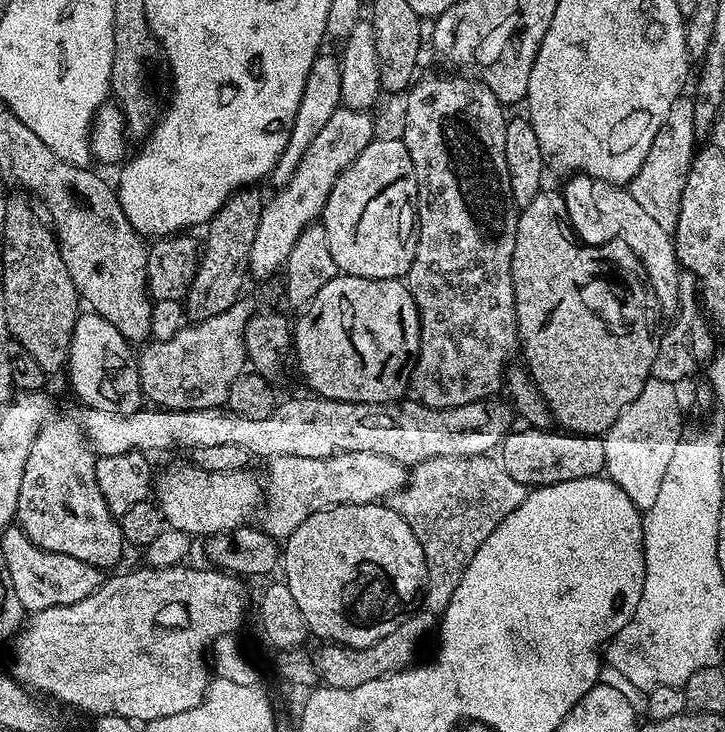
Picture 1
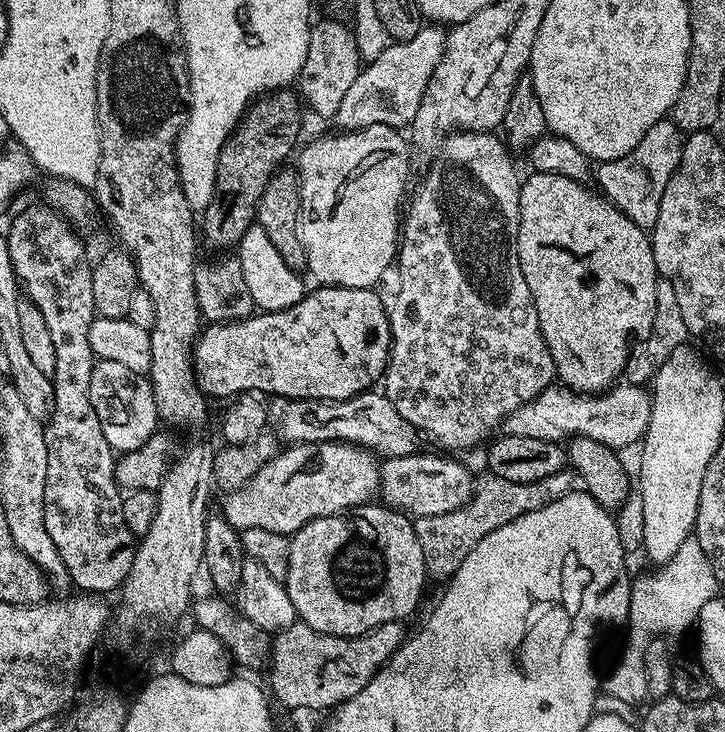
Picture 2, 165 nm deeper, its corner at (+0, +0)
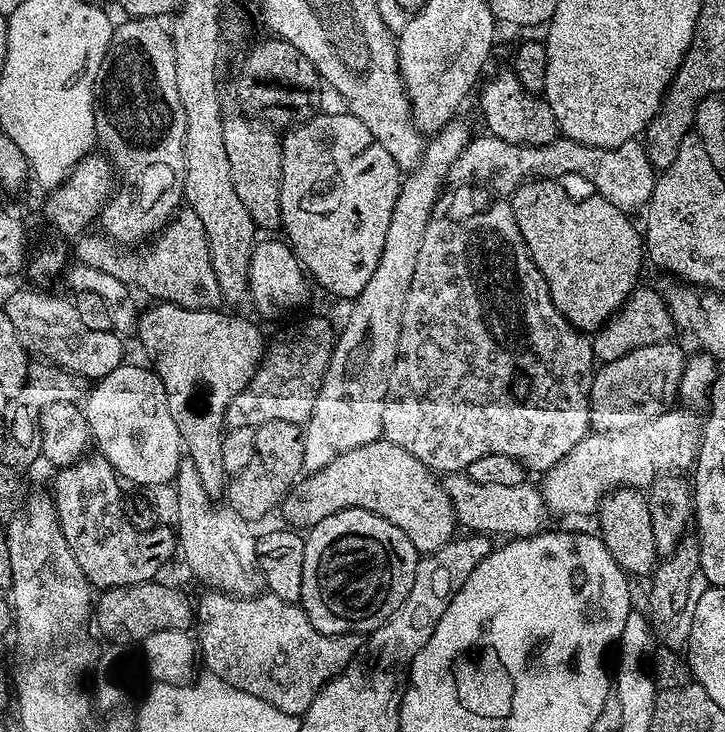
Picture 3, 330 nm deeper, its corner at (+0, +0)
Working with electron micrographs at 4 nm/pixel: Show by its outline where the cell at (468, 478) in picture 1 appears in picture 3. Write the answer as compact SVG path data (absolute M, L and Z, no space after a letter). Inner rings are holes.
M673 406L654 422L625 432L593 431L562 462L543 473L538 487L549 513L556 516L588 516L597 511L604 497L617 488L651 489L660 477L683 474L696 463L702 424L686 406Z

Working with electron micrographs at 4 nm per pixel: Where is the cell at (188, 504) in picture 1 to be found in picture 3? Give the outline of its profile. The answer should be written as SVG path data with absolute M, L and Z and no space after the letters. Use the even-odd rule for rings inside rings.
M383 438L350 450L322 470L305 475L282 501L282 513L296 530L310 529L322 518L347 508L370 510L378 518L386 518L386 522L406 533L420 554L438 551L457 535L454 506L437 473L418 462L414 454L406 454L402 446Z

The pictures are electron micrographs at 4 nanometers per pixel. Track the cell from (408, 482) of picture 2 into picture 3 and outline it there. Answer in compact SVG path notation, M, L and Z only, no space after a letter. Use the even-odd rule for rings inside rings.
M454 472L443 477L442 483L450 502L454 506L454 514L461 525L464 524L469 533L483 534L489 538L519 538L536 536L545 531L547 520L550 520L548 507L539 487L525 482L518 486L482 486L474 482L464 472Z

